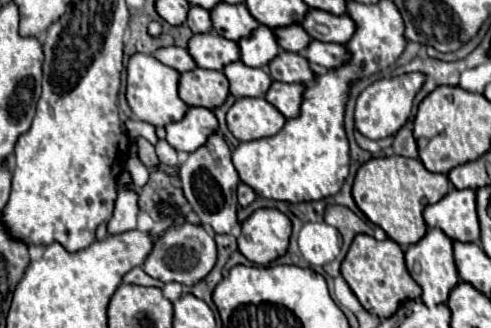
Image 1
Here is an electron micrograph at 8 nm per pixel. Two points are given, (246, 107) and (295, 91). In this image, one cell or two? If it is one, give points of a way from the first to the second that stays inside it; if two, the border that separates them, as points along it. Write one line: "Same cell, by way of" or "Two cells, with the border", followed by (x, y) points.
Two cells, with the border (265, 97), (287, 120)

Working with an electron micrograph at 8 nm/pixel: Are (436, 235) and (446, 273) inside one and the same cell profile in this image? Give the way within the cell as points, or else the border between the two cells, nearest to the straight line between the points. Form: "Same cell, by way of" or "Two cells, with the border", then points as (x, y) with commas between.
Same cell, by way of (430, 259)

